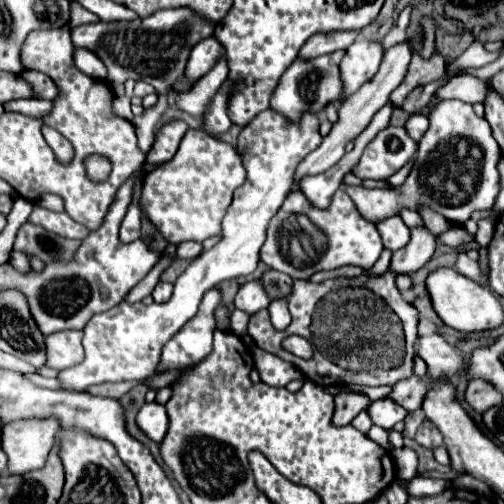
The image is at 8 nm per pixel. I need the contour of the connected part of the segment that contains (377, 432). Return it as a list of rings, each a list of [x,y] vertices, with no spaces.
[[[373,426],[373,428],[369,430],[367,436],[369,436],[371,440],[375,440],[377,444],[381,444],[381,448],[385,448],[387,452],[393,450],[393,446],[391,446],[391,442],[389,442],[389,434],[387,434],[387,430],[383,430],[383,428],[379,428],[379,426]]]

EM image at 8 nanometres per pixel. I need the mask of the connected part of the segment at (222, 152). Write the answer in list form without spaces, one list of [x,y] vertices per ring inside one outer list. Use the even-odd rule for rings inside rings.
[[[187,130],[173,160],[143,178],[141,210],[171,244],[185,240],[203,242],[221,232],[221,220],[231,204],[233,192],[245,182],[245,168],[237,150],[203,130]]]

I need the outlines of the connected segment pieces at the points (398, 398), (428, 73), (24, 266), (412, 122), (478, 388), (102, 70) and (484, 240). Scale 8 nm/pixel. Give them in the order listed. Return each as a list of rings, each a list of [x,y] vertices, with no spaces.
[[[411,376],[407,380],[397,382],[387,398],[391,398],[397,404],[401,404],[407,412],[415,412],[417,408],[421,408],[429,386],[431,386],[429,376],[425,376],[425,380],[419,380],[417,376]]]
[[[413,50],[413,58],[411,58],[411,64],[409,64],[409,72],[407,72],[403,84],[391,94],[391,102],[395,102],[395,106],[401,108],[403,100],[407,98],[407,94],[413,88],[437,80],[443,72],[445,72],[445,62],[443,62],[443,56],[441,54],[435,52],[431,60],[423,60],[419,56],[419,50]]]
[[[13,250],[11,252],[11,256],[9,256],[9,264],[13,266],[13,268],[17,268],[17,270],[31,270],[31,266],[29,266],[29,260],[27,260],[27,256],[23,254],[23,252],[17,252],[17,250]]]
[[[411,114],[409,120],[407,120],[407,124],[405,124],[409,136],[411,136],[415,142],[419,142],[421,132],[427,130],[427,126],[429,126],[429,120],[427,120],[425,114]]]
[[[473,378],[469,382],[465,398],[471,404],[471,408],[475,408],[477,412],[485,412],[503,402],[501,392],[497,392],[497,388],[493,388],[493,384],[489,384],[483,378]]]
[[[77,48],[77,50],[75,50],[75,64],[77,64],[77,68],[79,68],[83,74],[93,76],[93,80],[105,80],[105,78],[107,78],[107,68],[105,68],[105,64],[103,64],[91,50]]]
[[[487,218],[487,220],[479,220],[479,230],[475,234],[475,242],[479,244],[479,248],[487,248],[489,240],[493,236],[493,228],[495,228],[495,220]]]

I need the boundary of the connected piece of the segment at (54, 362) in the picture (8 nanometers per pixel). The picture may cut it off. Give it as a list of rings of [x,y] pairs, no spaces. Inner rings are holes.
[[[63,330],[49,334],[45,338],[47,362],[45,366],[65,370],[83,360],[83,346],[81,346],[81,332],[79,330]]]

